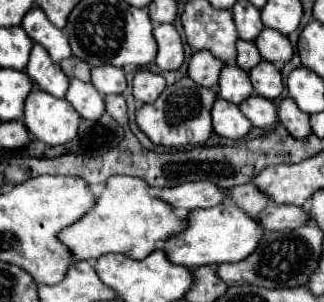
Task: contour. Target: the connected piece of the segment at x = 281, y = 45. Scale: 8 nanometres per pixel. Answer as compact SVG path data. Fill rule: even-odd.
M264 28L258 38L254 40L258 50L260 50L260 56L272 64L286 64L290 58L292 58L292 46L288 42L288 38L276 30L270 30L270 28Z

